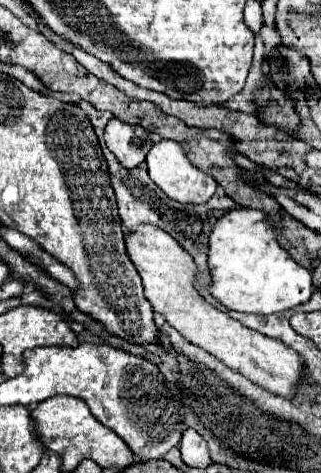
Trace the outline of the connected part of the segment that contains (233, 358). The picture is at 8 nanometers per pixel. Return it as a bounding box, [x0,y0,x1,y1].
[125,224,303,398]

